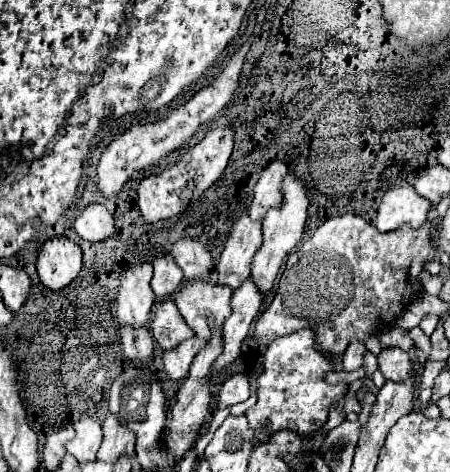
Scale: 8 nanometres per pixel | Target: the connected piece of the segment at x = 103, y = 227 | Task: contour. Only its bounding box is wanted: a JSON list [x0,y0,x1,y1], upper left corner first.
[74,204,114,240]

